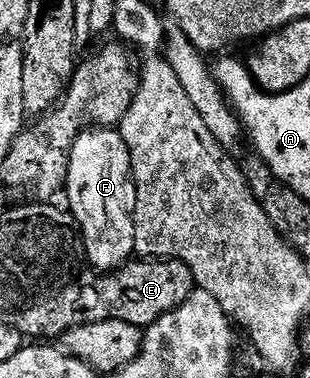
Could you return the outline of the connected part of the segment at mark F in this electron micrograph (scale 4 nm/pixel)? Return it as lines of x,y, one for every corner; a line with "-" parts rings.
91,127
80,133
69,155
66,193
66,204
79,227
83,250
92,269
110,273
136,256
135,183
131,179
129,151
118,131
111,127

